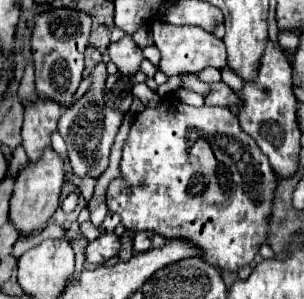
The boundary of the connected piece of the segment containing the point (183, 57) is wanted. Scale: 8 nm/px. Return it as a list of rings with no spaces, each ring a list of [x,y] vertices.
[[[153,21],[151,23],[151,33],[155,39],[155,47],[161,51],[161,63],[159,69],[167,75],[179,75],[185,71],[197,73],[205,67],[217,67],[221,69],[225,65],[225,45],[221,39],[217,39],[213,33],[203,31],[201,27],[175,27],[169,23],[161,23],[161,21]]]

